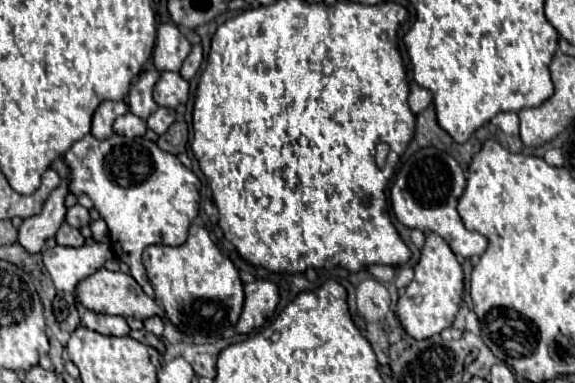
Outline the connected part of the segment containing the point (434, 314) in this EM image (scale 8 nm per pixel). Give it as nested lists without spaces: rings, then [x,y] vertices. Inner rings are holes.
[[[426,235],[426,243],[422,247],[422,255],[418,265],[414,267],[414,279],[406,287],[406,293],[398,299],[396,315],[402,321],[402,327],[406,333],[414,339],[428,339],[436,333],[442,333],[444,329],[452,327],[456,311],[462,305],[462,293],[464,293],[464,273],[462,267],[448,247],[448,243],[436,235]]]

